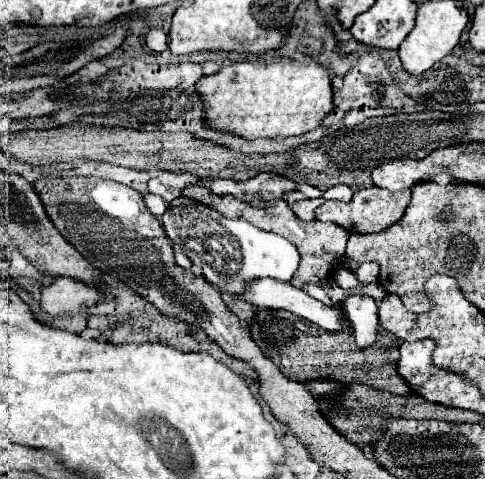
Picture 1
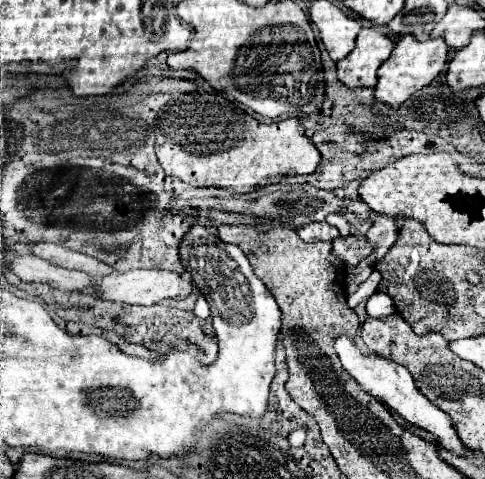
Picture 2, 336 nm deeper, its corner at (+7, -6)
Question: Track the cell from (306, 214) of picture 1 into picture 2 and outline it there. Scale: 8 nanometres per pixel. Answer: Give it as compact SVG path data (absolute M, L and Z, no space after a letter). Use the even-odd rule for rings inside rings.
M308 223L298 229L298 235L304 241L332 241L340 233L330 223Z

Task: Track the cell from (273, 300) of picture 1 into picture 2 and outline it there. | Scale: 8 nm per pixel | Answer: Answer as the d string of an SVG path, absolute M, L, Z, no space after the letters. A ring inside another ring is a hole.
M338 335L338 337L334 339L334 349L336 349L336 353L338 353L340 361L342 361L342 367L344 367L344 369L364 387L364 391L368 391L374 399L378 399L380 403L384 403L388 409L394 409L394 411L396 411L400 417L404 417L408 423L412 423L412 425L416 425L416 427L420 427L420 429L430 431L430 433L436 437L438 445L446 447L448 451L452 451L452 453L456 453L456 455L462 455L462 453L464 453L464 445L462 445L462 441L458 439L456 429L454 429L450 417L448 417L444 411L440 411L436 405L432 405L432 403L418 391L418 387L414 385L414 379L412 379L412 375L410 375L410 371L408 371L406 367L402 367L402 365L398 365L398 363L392 363L392 361L388 361L388 359L376 355L376 353L364 353L364 351L358 347L358 343L356 343L352 337L348 337L348 335Z

